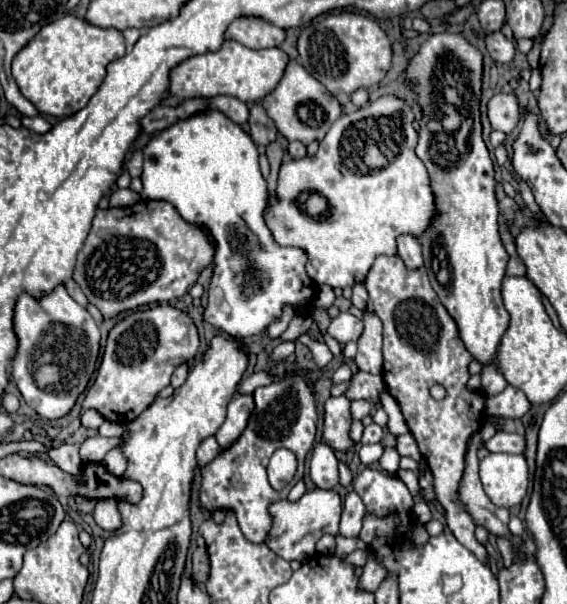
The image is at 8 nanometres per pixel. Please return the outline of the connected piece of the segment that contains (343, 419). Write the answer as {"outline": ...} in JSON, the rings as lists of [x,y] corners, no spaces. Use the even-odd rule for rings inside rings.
{"outline":[[[345,395],[329,397],[325,401],[325,423],[323,423],[323,443],[329,445],[333,451],[347,453],[353,447],[349,437],[351,429],[351,401]]]}

